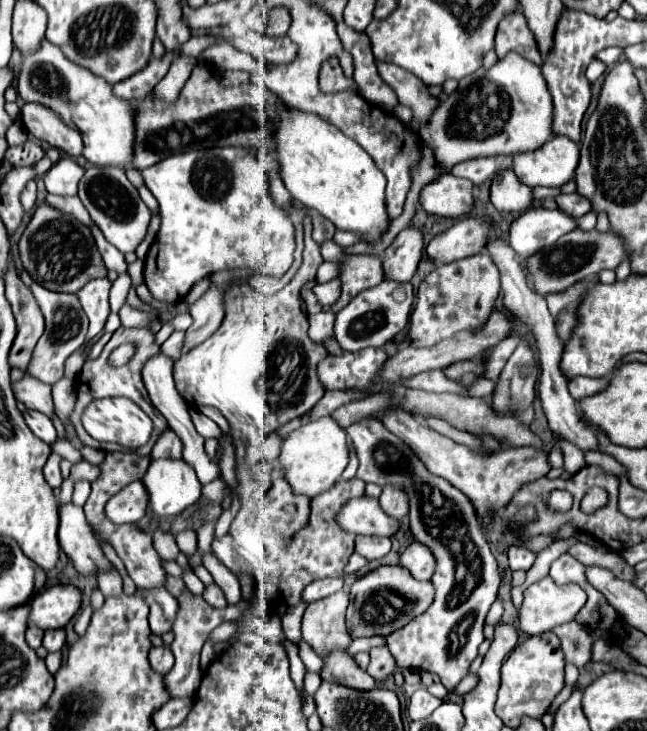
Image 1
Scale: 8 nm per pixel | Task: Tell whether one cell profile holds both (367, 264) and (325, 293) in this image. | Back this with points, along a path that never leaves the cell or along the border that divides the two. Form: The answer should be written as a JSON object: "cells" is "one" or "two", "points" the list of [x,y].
{"cells":"two","points":[[332,308],[332,306],[340,299],[342,291],[342,285],[340,284],[340,281],[336,280]]}

